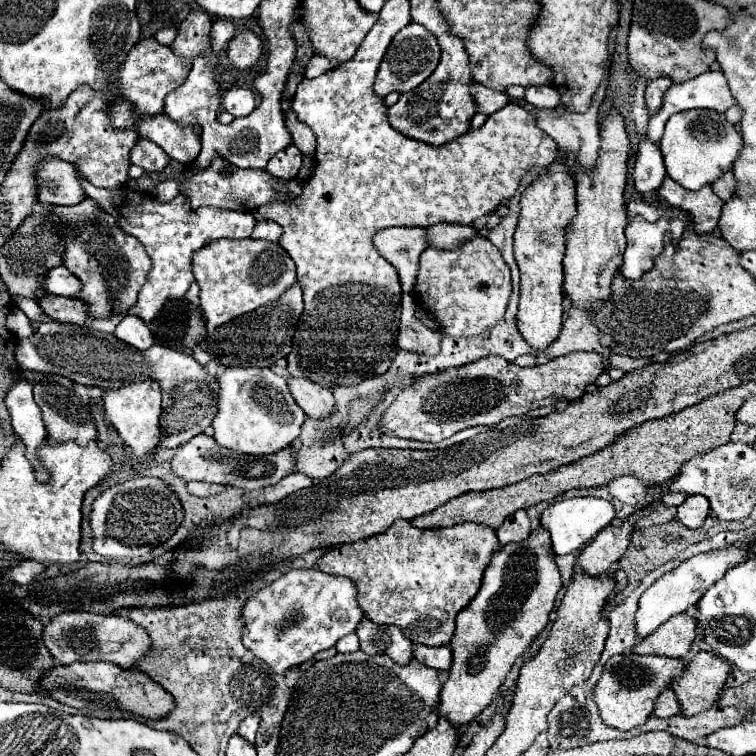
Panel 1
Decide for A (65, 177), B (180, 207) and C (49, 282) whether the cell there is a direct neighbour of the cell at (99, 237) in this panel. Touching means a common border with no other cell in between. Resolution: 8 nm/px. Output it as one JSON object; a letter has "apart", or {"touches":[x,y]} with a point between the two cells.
{"A":{"touches":[65,204]},"B":{"touches":[127,234]},"C":{"touches":[75,276]}}

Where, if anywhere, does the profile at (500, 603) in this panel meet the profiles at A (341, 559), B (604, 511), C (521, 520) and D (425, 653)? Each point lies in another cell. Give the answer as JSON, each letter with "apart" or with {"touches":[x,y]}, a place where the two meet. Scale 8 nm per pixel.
{"A":{"touches":[473,597]},"B":{"touches":[548,539]},"C":{"touches":[516,542]},"D":{"touches":[452,657]}}

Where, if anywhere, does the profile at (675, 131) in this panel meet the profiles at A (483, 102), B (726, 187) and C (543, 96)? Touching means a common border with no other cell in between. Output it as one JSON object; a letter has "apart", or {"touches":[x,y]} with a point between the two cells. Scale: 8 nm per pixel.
{"A":"apart","B":{"touches":[721,174]},"C":"apart"}

